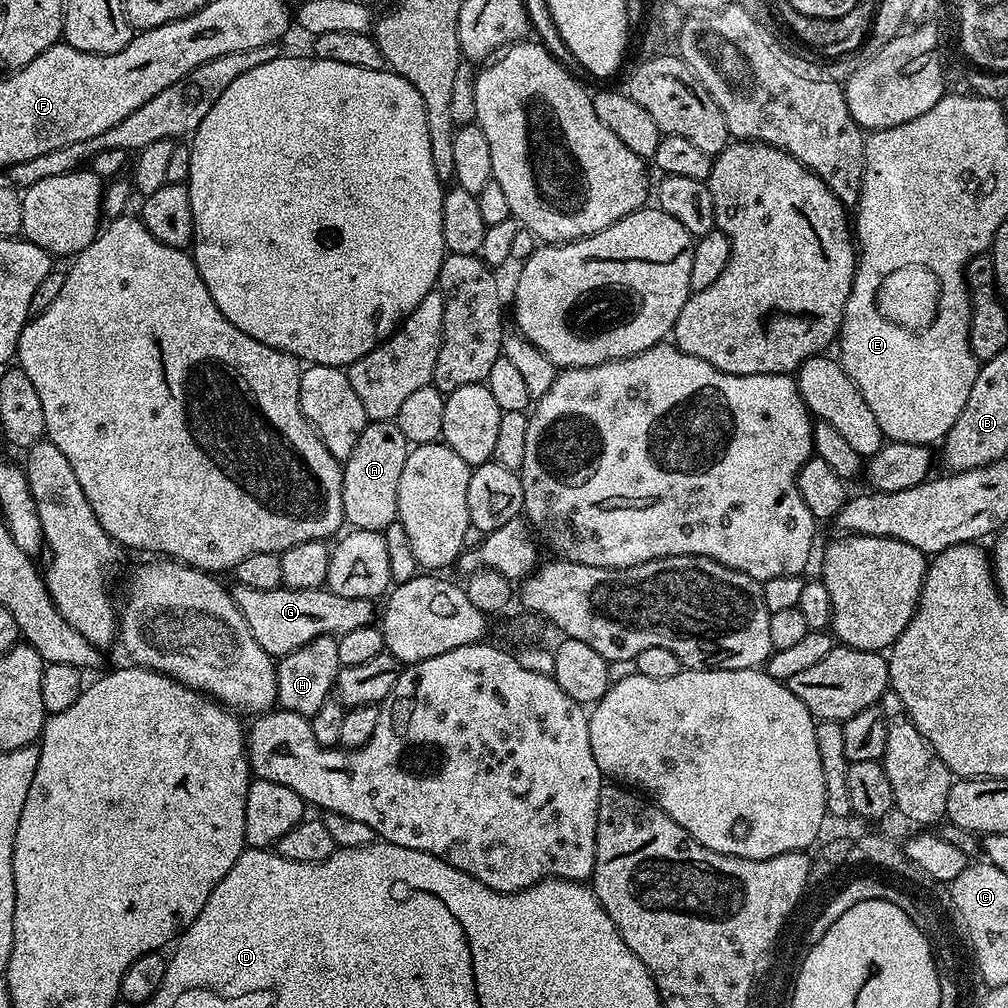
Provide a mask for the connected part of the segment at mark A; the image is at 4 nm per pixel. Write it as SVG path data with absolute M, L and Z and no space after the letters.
M391 420L371 421L362 430L358 446L354 446L350 458L342 464L342 510L349 529L383 532L386 526L397 523L398 478L402 478L402 466L406 466L409 451L407 438Z

